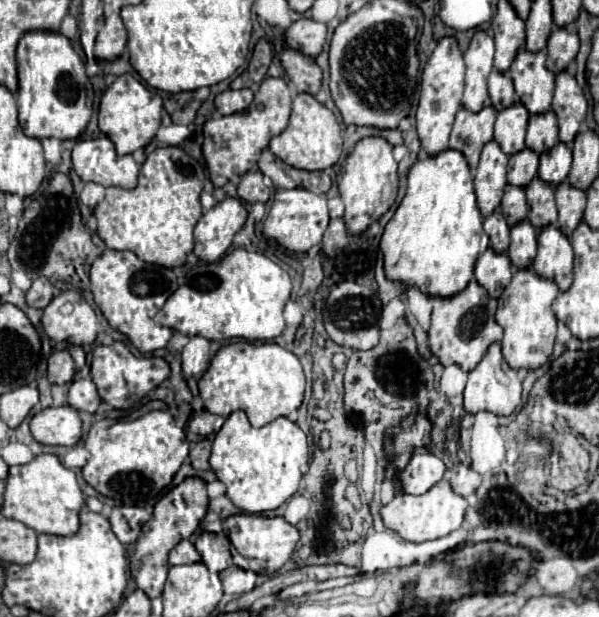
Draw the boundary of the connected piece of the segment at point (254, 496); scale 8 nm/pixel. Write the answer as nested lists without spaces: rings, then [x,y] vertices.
[[[243,411],[227,417],[221,431],[213,439],[211,469],[225,483],[227,497],[243,513],[265,513],[281,507],[297,493],[299,481],[309,467],[309,447],[305,433],[287,417],[279,417],[269,425],[255,429]]]

